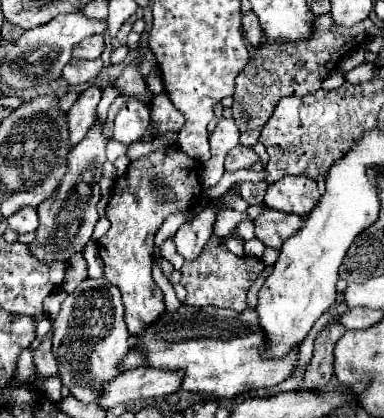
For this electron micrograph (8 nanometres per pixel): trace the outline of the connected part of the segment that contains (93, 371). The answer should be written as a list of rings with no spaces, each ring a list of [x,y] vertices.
[[[86,278],[72,294],[68,294],[58,318],[52,322],[52,352],[58,360],[60,380],[80,402],[96,402],[100,386],[118,374],[116,366],[132,346],[122,314],[124,308],[116,286],[104,282],[104,278]]]

